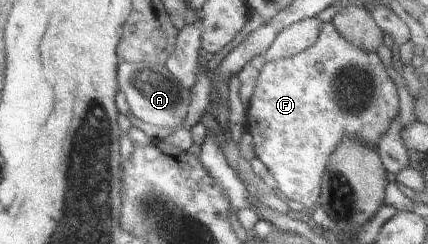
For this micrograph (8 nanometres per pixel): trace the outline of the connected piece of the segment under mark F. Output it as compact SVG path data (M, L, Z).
M330 23L322 25L318 41L290 59L268 61L258 77L258 85L246 105L244 128L252 137L256 158L260 159L278 183L277 191L301 203L310 212L320 197L322 175L328 165L328 157L334 153L342 137L354 137L366 145L377 147L382 135L386 135L390 123L400 109L396 81L388 75L380 55L366 51L342 37Z

